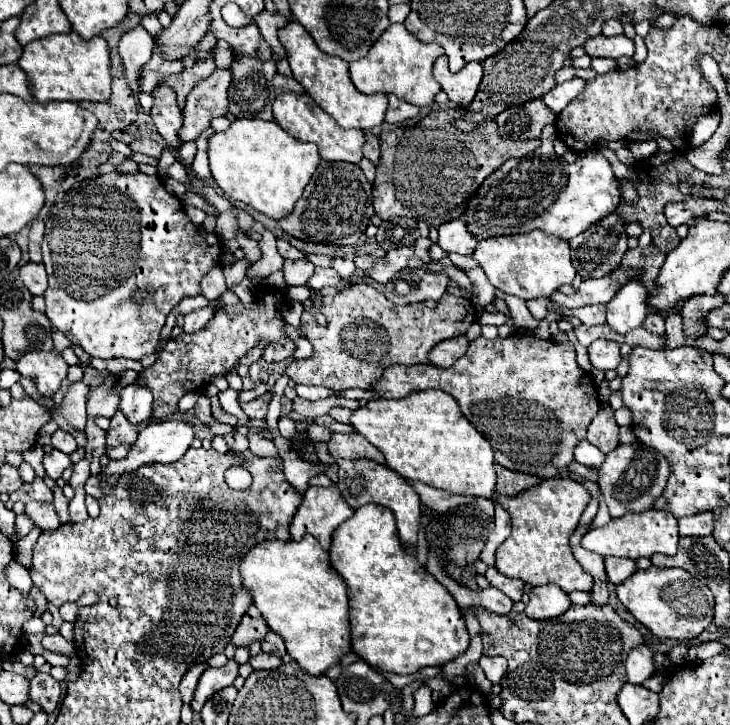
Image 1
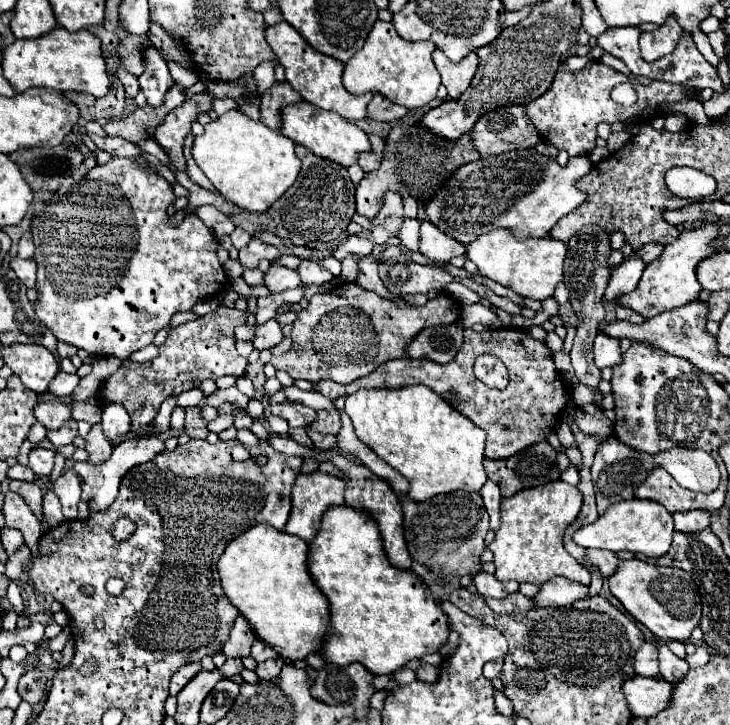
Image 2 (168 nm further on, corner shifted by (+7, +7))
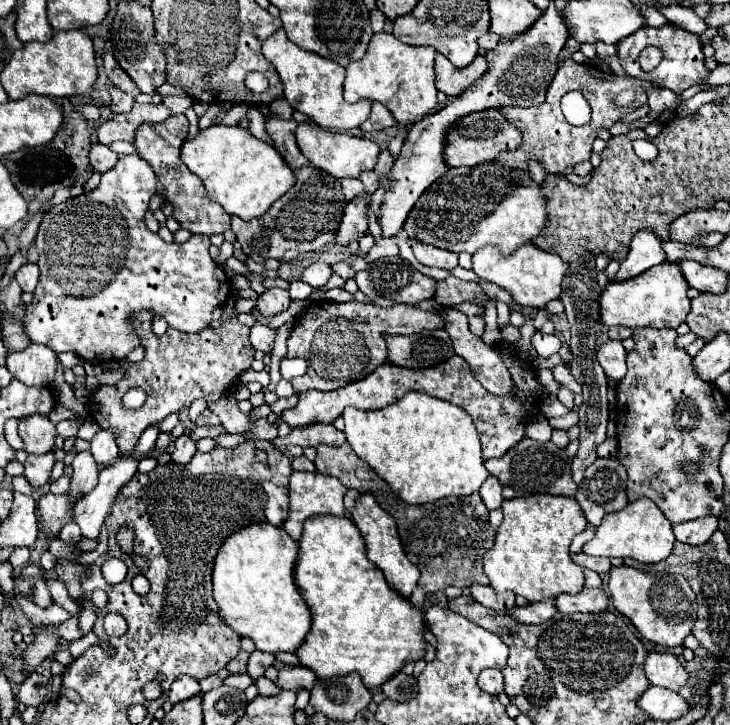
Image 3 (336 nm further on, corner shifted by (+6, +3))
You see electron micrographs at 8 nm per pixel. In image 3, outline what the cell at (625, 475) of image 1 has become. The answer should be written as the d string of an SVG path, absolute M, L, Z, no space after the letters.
M596 459L584 471L584 483L578 485L576 501L590 525L598 527L604 513L620 511L626 499L626 469L616 459Z

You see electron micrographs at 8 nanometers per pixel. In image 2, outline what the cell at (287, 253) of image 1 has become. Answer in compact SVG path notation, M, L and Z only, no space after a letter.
M253 239L245 249L239 251L239 261L241 261L243 267L255 269L261 259L275 261L275 259L279 259L281 255L283 255L283 253L281 253L275 245L267 245L267 243L261 243L259 239Z

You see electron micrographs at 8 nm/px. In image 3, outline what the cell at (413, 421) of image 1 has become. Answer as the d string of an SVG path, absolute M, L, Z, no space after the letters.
M410 391L402 399L380 411L362 411L348 407L342 417L346 423L346 441L356 451L356 455L366 461L402 501L410 505L432 503L446 495L472 495L490 475L480 455L480 439L472 419L466 411L448 401L434 399L426 393Z

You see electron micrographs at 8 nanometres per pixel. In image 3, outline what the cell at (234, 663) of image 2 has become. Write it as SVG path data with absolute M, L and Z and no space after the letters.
M242 673L242 675L228 675L228 677L224 679L224 685L230 685L230 687L240 689L240 691L244 691L250 683L252 683L252 679L250 679L248 673Z

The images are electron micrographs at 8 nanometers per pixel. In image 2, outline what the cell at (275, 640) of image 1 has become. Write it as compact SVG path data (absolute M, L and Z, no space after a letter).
M257 637L255 643L253 643L253 647L251 647L251 657L253 657L257 663L261 663L261 661L267 661L267 659L273 659L273 657L279 657L279 655L277 655L277 651L275 651L273 647L265 645L265 641L261 641L261 639Z

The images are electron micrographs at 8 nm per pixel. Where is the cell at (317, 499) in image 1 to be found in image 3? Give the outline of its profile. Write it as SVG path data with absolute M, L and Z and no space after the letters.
M294 471L290 475L290 485L288 485L288 497L290 497L290 511L286 521L282 523L282 529L294 539L298 541L302 535L302 525L308 517L314 515L344 515L344 493L346 487L330 475L322 475L322 473L308 473L308 471Z

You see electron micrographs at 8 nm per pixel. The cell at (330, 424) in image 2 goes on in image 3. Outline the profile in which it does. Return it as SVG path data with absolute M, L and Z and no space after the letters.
M316 423L310 427L298 427L292 429L290 435L280 439L280 449L286 445L298 445L298 447L318 447L318 445L332 445L340 447L346 441L344 433L338 431L334 425L324 425Z

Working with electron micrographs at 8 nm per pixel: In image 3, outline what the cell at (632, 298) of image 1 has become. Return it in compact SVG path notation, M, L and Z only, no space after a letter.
M642 229L632 237L630 251L618 269L616 281L636 277L636 275L644 273L646 269L650 269L658 263L664 263L664 261L666 261L666 253L662 249L660 237L652 229Z

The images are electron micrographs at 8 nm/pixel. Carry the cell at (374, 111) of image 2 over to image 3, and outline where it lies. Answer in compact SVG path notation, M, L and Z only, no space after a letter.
M372 103L372 113L370 113L370 117L364 121L364 125L360 129L362 131L380 131L380 129L394 127L394 125L396 125L396 121L390 115L390 111L384 109L384 105Z

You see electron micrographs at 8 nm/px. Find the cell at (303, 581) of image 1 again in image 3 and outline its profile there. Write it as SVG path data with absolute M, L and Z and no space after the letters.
M270 523L248 525L232 533L218 549L212 569L218 615L240 637L252 639L258 651L294 653L310 631L310 611L292 581L296 553L298 543L282 527Z

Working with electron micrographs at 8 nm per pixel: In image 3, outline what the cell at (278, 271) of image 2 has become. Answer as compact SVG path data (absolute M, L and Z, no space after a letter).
M272 287L268 291L264 291L258 301L256 301L256 307L254 311L258 311L262 317L270 319L282 311L286 311L290 305L290 295L286 289L280 289L280 287Z

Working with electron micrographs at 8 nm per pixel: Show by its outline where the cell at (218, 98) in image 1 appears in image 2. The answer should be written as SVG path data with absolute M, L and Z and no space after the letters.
M207 91L191 95L181 107L173 109L163 123L155 131L155 141L167 151L173 165L185 171L185 157L183 157L183 143L185 137L191 133L191 123L197 121L199 113L209 113L213 109L213 95Z

